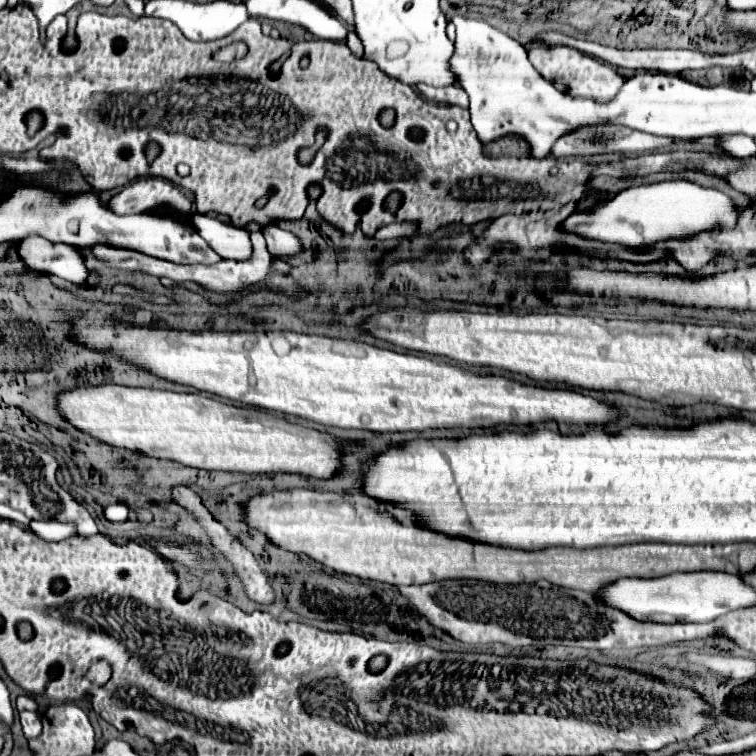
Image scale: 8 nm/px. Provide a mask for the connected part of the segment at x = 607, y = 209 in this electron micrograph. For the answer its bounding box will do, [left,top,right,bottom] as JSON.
[561,180,737,250]

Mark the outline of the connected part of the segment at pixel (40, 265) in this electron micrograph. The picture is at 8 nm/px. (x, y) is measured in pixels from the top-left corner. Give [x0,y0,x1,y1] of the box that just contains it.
[17,236,89,288]

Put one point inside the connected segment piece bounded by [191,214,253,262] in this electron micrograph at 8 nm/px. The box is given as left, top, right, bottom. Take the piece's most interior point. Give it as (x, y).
(231, 243)

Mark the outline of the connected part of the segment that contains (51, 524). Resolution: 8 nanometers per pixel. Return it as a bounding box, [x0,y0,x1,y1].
[29,520,77,542]

